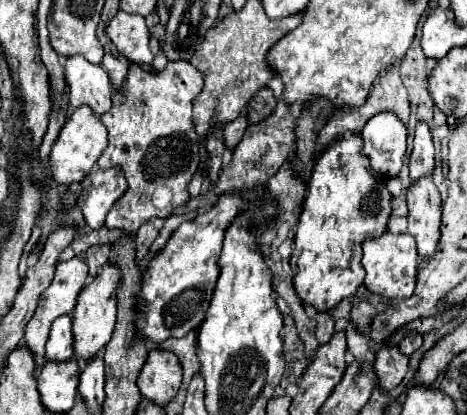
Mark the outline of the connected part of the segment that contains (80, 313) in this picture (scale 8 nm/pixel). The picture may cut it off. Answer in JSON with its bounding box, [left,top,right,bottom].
[72,264,120,362]

